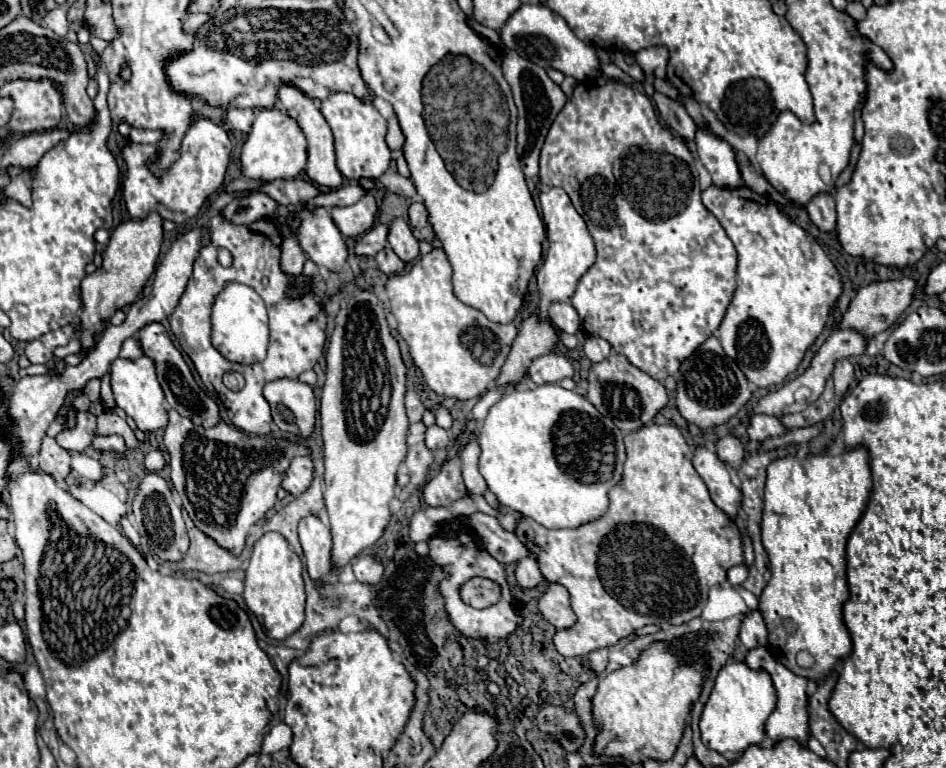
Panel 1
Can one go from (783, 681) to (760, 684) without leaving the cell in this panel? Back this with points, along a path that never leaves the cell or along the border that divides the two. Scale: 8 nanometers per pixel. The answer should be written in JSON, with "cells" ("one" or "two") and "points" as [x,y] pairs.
{"cells":"two","points":[[746,663],[750,668],[766,670],[769,677],[772,677],[772,684],[776,689],[776,707],[766,720],[765,732]]}

